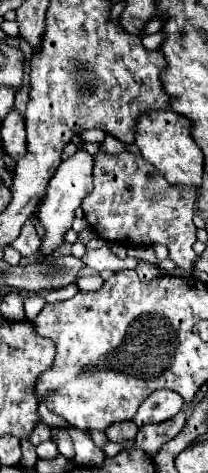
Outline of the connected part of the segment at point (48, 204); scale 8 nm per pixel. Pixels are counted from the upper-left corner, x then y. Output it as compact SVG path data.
M80 149L68 161L62 161L58 171L50 179L48 191L44 195L44 201L42 201L42 205L38 207L38 213L36 213L40 223L42 223L42 227L46 229L46 235L42 237L42 245L40 245L42 257L52 255L64 243L66 231L72 229L74 211L80 207L82 199L88 193L92 193L92 163L94 163L94 157L90 153L86 153L84 149Z

